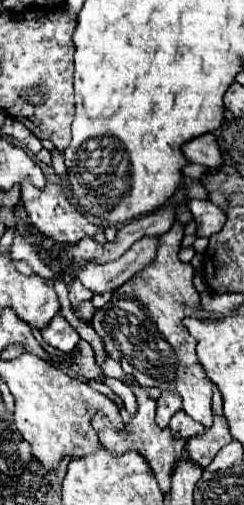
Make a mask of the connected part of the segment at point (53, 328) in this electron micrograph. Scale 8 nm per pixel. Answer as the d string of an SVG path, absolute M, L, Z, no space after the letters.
M59 313L49 321L49 325L45 329L41 329L41 335L51 347L55 347L63 353L71 353L79 341L77 331Z

